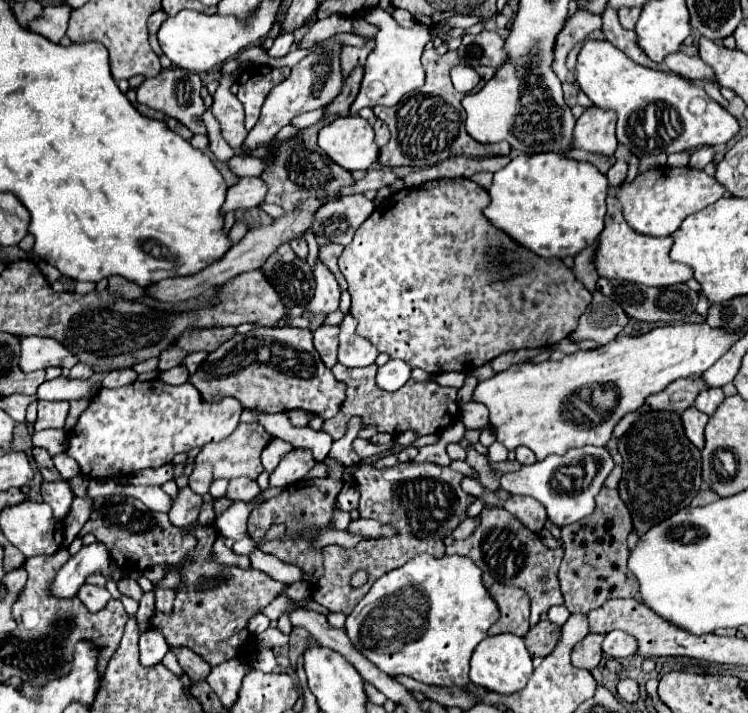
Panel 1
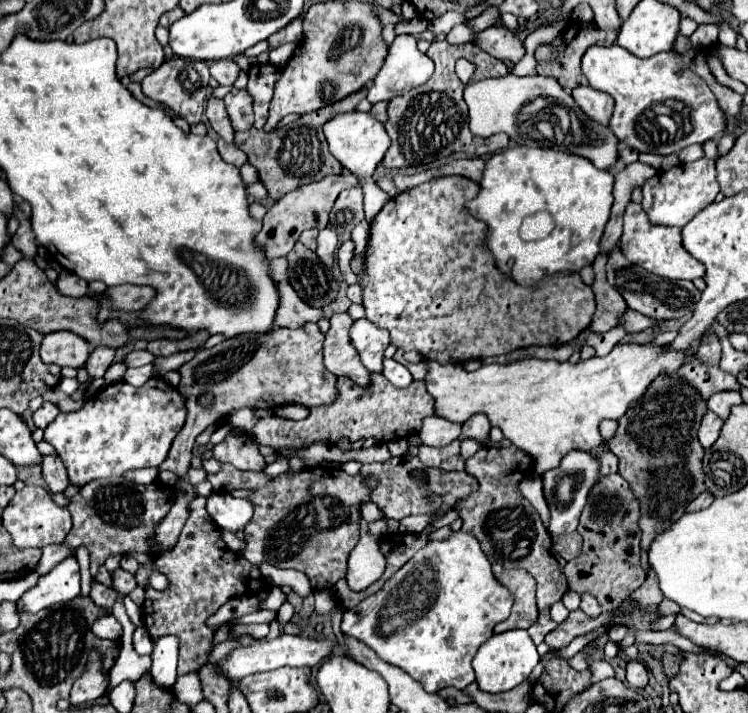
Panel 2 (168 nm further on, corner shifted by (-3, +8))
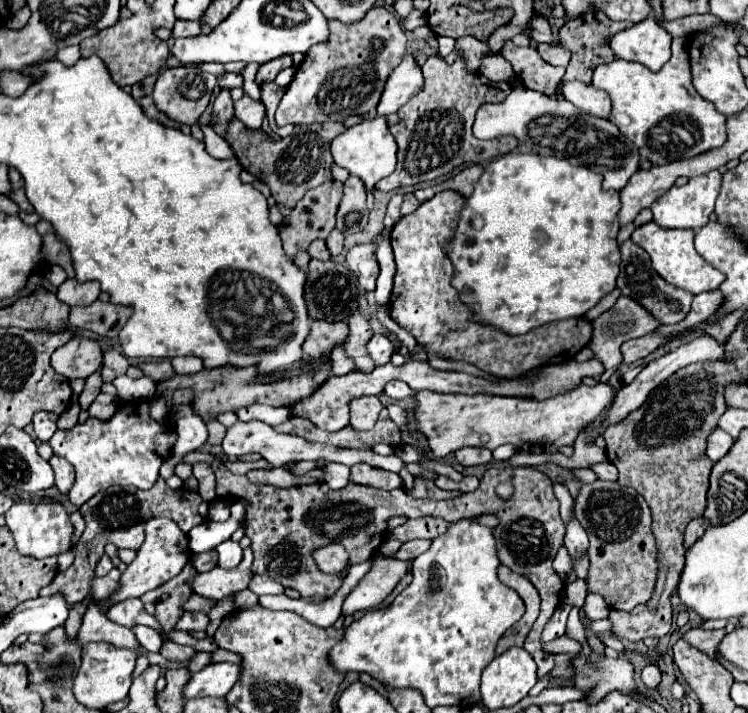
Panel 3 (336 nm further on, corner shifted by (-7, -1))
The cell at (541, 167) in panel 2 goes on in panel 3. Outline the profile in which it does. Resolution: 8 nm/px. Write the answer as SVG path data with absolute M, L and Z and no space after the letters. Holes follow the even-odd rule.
M507 154L485 168L461 210L455 240L445 246L457 270L453 286L461 292L469 288L465 304L473 306L475 320L495 324L495 328L503 328L503 332L525 334L551 320L583 316L615 288L621 260L615 240L619 232L617 212L621 202L619 192L603 190L601 182L603 176L585 166L571 166L563 158L543 158L537 154ZM475 214L483 218L481 230L471 226L471 218ZM539 228L545 232L547 240L535 238Z

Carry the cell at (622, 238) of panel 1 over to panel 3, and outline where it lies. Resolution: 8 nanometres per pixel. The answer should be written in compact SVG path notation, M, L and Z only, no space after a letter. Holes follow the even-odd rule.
M647 222L633 230L631 240L639 244L651 258L651 264L655 272L669 284L683 288L691 294L701 294L707 290L717 290L717 286L723 282L723 274L715 270L711 264L701 260L693 246L693 232L691 230L663 230L655 222Z

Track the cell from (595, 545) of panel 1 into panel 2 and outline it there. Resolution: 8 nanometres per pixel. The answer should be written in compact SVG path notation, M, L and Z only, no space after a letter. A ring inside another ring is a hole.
M619 473L599 475L597 483L589 491L587 505L577 527L577 531L583 535L581 555L569 561L565 567L569 589L577 591L579 595L591 593L599 599L599 605L605 611L613 611L645 581L639 547L639 517L641 507L629 483Z

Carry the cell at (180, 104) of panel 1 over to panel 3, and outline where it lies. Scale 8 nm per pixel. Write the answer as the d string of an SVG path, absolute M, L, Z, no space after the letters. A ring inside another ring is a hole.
M175 66L175 68L165 68L159 72L159 78L153 88L153 102L155 106L165 112L171 120L183 122L183 124L197 124L205 108L209 106L213 88L217 84L217 78L209 72L203 72L199 66Z

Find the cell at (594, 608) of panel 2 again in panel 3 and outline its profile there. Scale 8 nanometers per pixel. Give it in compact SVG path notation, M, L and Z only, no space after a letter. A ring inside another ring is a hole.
M587 594L583 610L589 620L603 620L609 616L609 606L599 594Z

